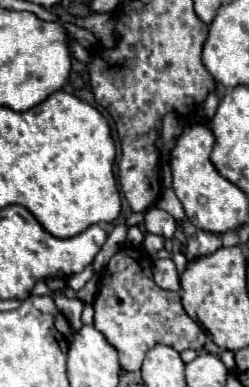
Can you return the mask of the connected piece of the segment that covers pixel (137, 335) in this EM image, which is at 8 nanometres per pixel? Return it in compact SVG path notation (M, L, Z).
M121 248L109 260L107 268L99 276L99 292L93 308L93 326L117 348L123 370L139 370L145 352L155 344L167 344L177 352L183 352L187 348L201 350L207 342L205 330L185 314L181 306L181 294L161 290L153 282L151 260L137 248Z

